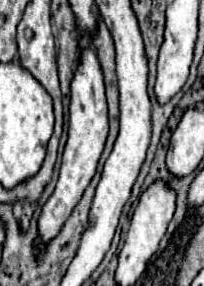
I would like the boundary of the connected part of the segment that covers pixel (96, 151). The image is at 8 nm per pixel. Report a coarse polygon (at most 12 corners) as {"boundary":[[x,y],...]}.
{"boundary":[[95,47],[75,65],[69,139],[57,187],[39,217],[53,239],[91,183],[107,139]]}

